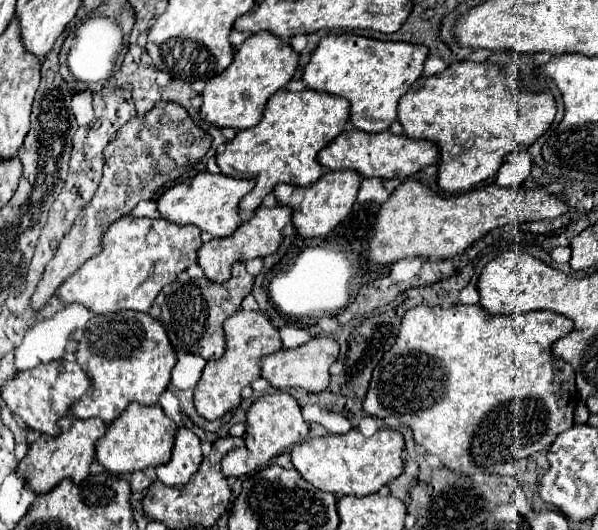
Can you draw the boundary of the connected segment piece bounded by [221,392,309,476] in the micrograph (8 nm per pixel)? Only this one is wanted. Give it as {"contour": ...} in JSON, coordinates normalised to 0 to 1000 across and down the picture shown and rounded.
{"contour":[[[460,740],[436,747],[426,755],[413,777],[413,819],[410,819],[410,842],[386,849],[370,879],[376,898],[406,898],[433,879],[443,879],[457,860],[477,853],[483,842],[500,838],[513,826],[517,819],[517,800],[510,796],[503,781],[500,758],[483,743],[483,740]]]}

